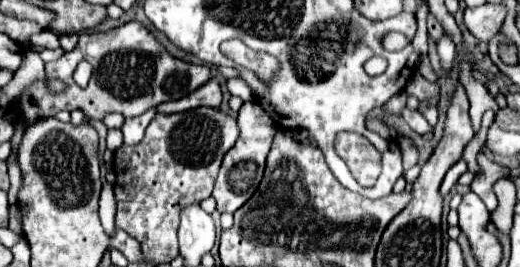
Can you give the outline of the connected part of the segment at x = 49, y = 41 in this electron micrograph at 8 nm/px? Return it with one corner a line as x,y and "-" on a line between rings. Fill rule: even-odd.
42,31
42,33
37,33
31,35
28,41
21,44
24,49
30,47
42,47
46,49
58,49
60,43
58,43
58,37
52,33
52,31

